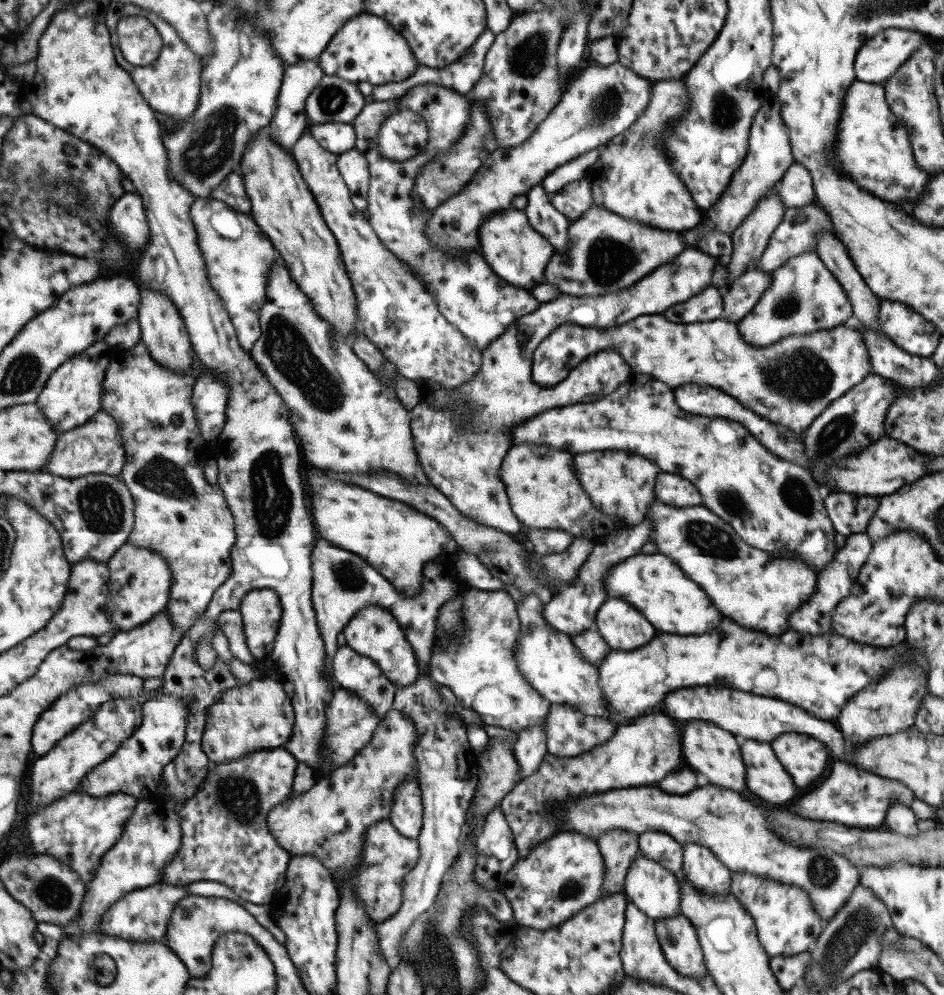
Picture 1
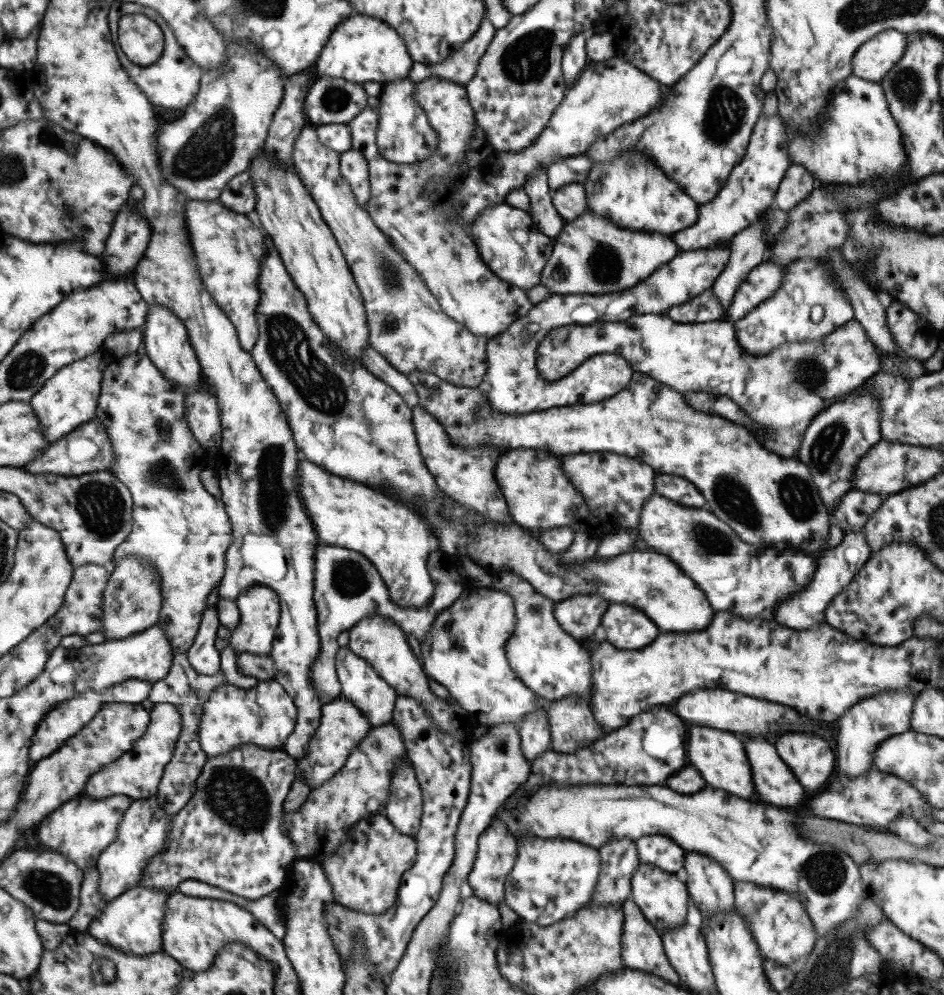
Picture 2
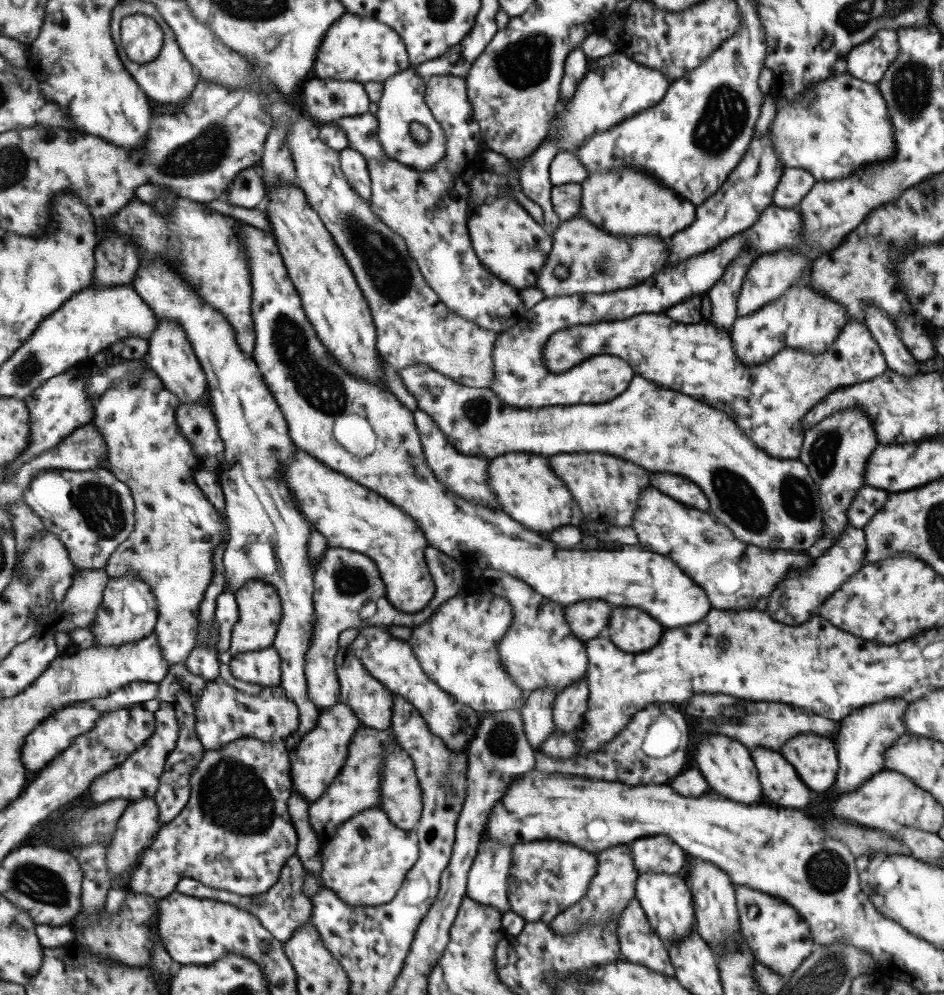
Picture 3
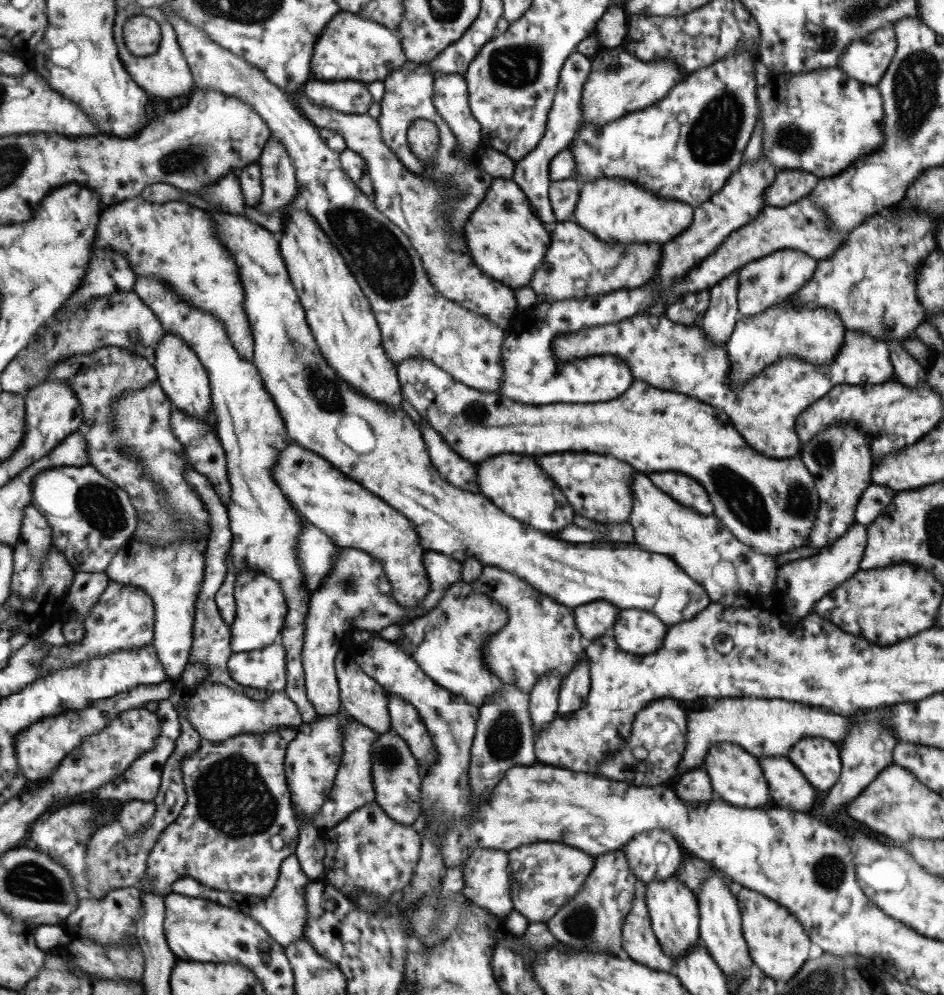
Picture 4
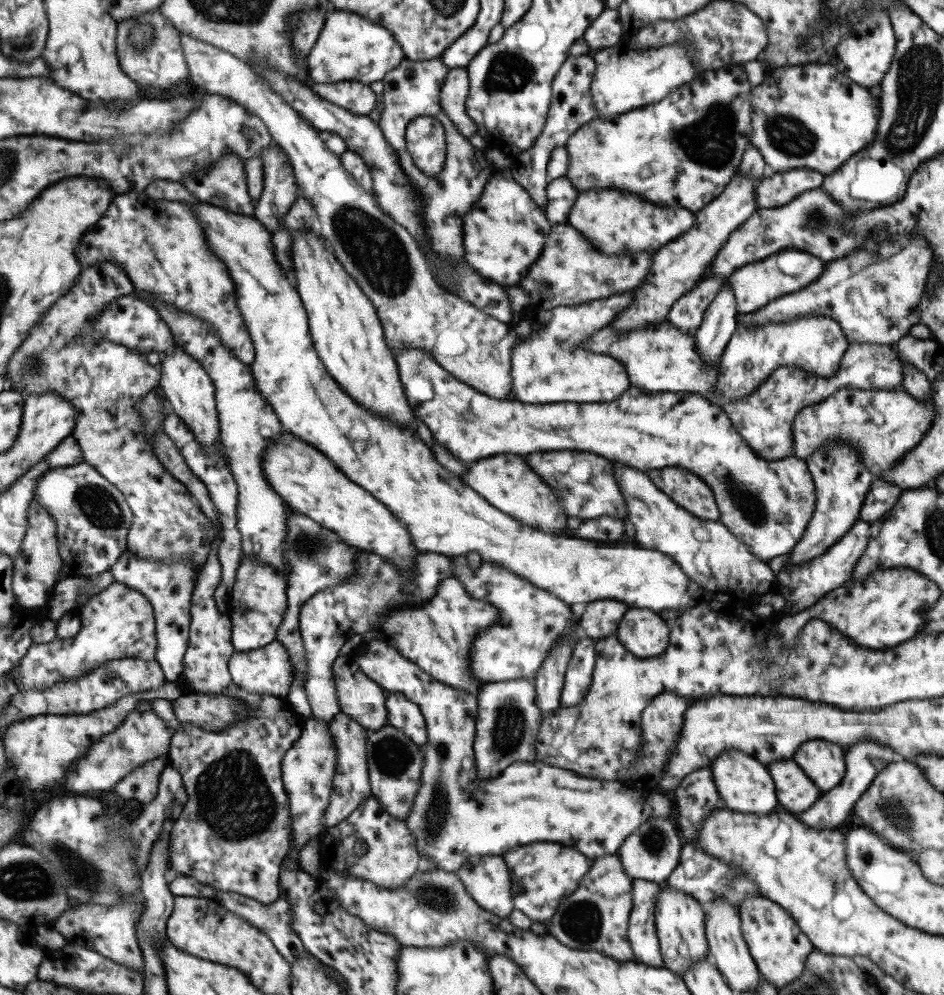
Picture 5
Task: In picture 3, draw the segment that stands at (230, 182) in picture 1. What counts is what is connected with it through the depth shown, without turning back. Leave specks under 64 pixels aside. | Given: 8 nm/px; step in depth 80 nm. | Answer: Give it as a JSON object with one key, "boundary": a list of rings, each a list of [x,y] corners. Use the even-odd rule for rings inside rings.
{"boundary":[[[251,166],[235,177],[225,200],[235,206],[260,208],[267,201],[268,192],[259,166]]]}

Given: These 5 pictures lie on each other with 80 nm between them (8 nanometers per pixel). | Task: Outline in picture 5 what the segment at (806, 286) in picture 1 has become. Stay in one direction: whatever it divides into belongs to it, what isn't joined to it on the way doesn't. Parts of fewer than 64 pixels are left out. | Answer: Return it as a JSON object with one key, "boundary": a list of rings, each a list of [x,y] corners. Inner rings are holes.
{"boundary":[[[795,317],[787,322],[770,322],[769,324],[744,324],[737,322],[737,326],[725,345],[718,360],[717,382],[714,392],[720,400],[736,400],[743,398],[757,389],[778,366],[792,366],[805,373],[817,375],[823,379],[831,377],[840,365],[842,354],[848,345],[847,339],[839,325],[825,317]]]}

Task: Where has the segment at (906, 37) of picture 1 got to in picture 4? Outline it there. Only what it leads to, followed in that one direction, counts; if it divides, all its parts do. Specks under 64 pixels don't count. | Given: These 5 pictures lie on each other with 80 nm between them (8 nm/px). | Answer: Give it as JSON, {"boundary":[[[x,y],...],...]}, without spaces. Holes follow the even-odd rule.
{"boundary":[[[891,25],[872,30],[865,38],[845,46],[837,58],[837,66],[849,78],[865,85],[876,85],[896,51]]]}

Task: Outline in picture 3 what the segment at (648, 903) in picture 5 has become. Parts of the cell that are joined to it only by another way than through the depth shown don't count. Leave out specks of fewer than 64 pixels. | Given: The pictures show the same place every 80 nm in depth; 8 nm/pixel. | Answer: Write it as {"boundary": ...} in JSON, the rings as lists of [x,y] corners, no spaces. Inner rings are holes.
{"boundary":[[[631,899],[620,912],[616,920],[616,935],[620,954],[631,964],[640,964],[649,970],[674,976],[667,947],[652,931],[637,899]]]}

